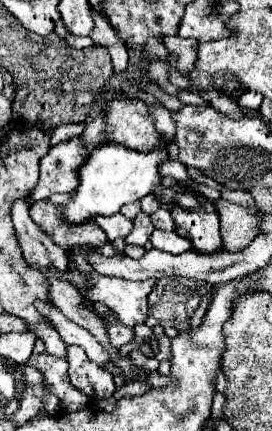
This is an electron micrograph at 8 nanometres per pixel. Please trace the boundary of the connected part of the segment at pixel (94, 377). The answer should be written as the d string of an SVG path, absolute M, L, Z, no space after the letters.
M71 345L67 349L67 361L69 361L71 383L79 391L87 393L89 397L97 397L97 399L109 399L113 395L115 391L113 375L105 371L103 367L95 365L93 361L89 361L89 357L85 355L81 347Z

